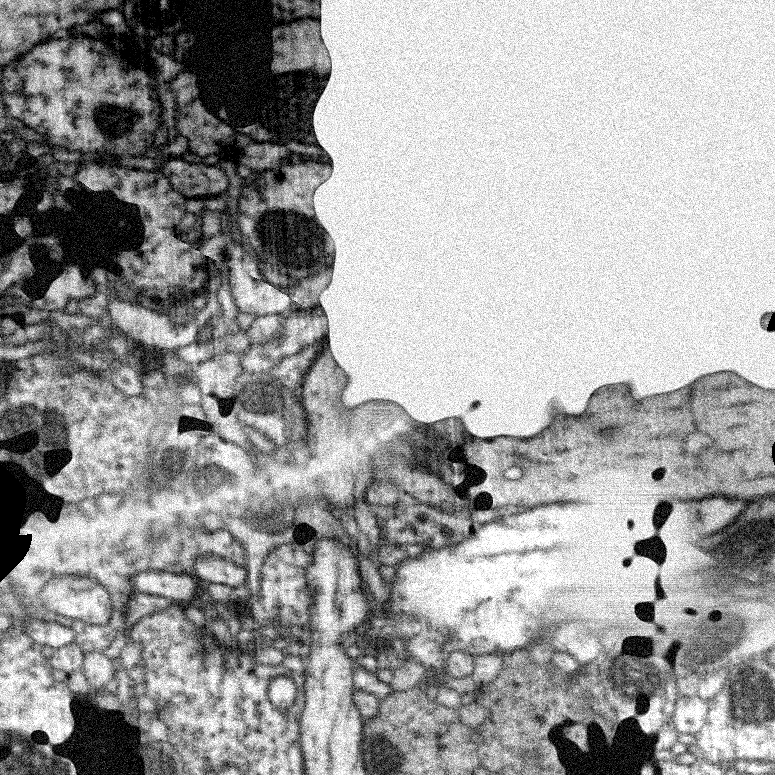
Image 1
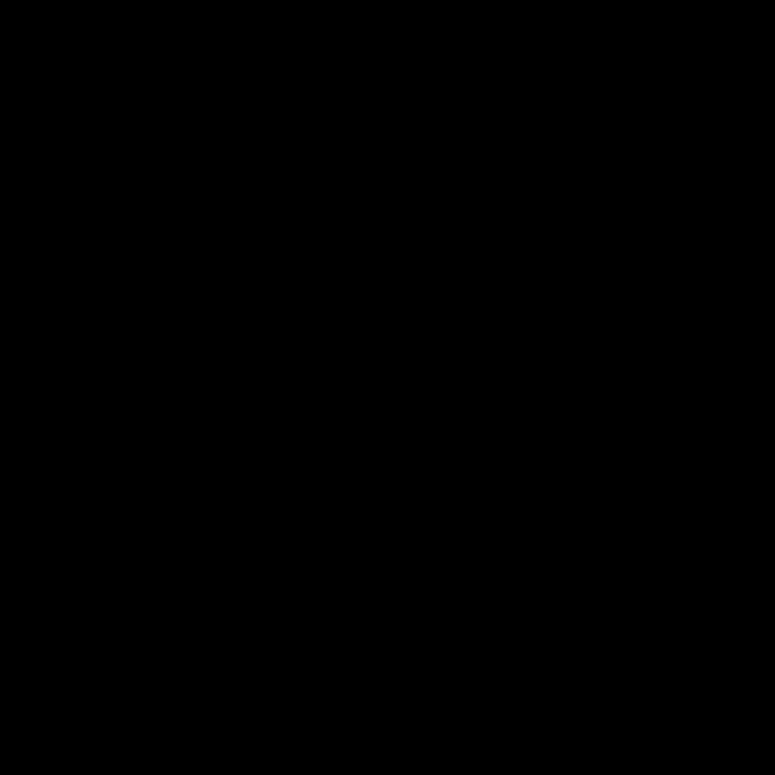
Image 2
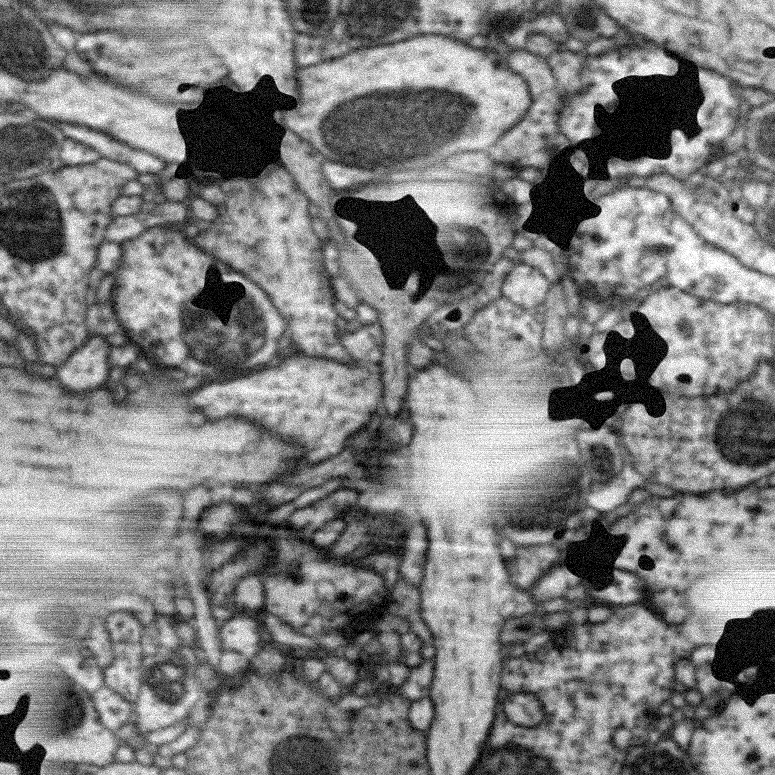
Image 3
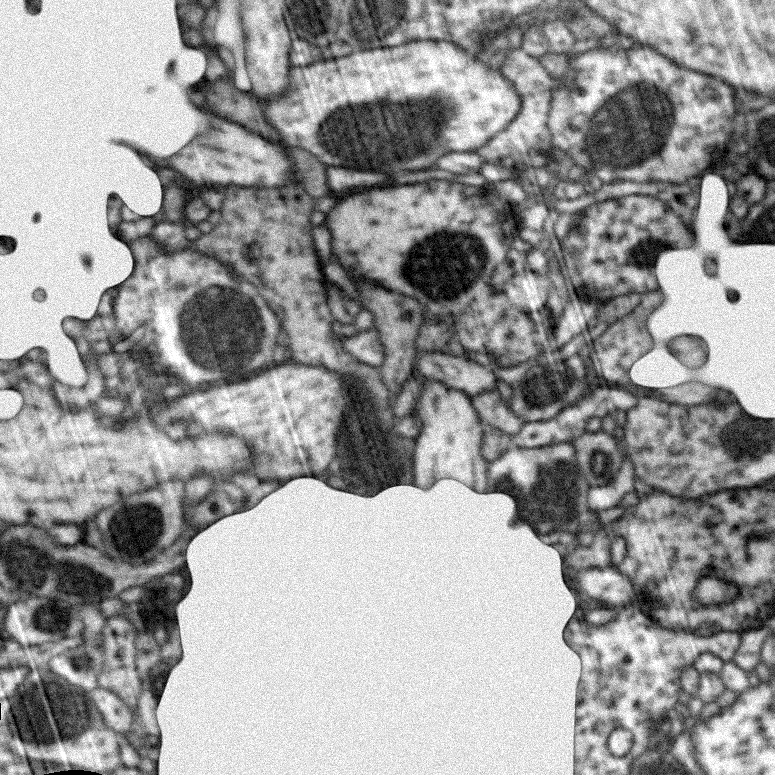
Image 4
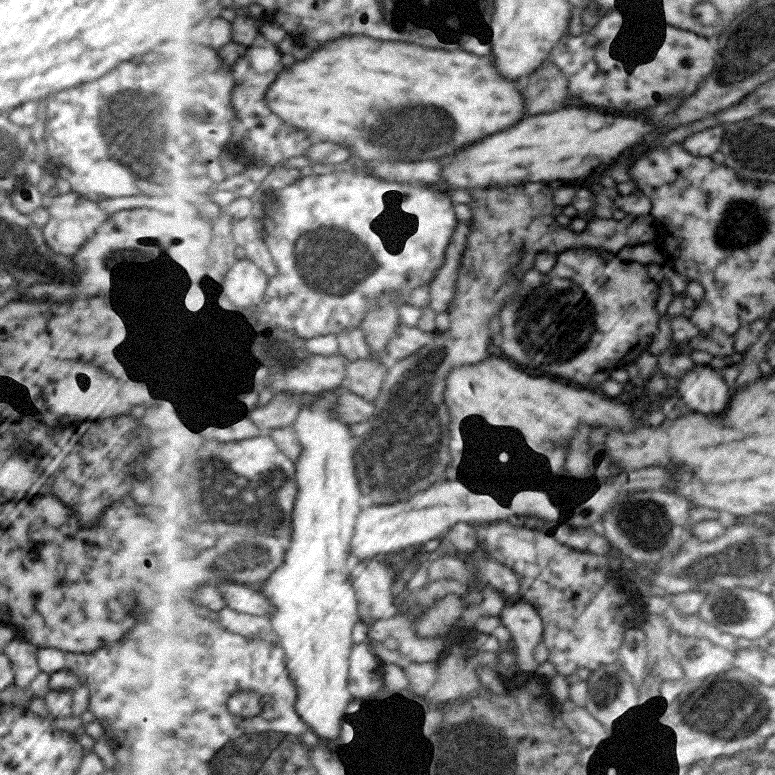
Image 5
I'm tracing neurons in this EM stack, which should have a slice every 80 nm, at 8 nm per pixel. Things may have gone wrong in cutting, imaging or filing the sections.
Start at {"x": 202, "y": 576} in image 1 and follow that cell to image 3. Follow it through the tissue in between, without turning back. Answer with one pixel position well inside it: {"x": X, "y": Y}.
{"x": 555, "y": 583}

